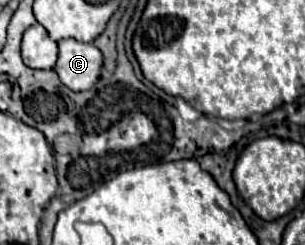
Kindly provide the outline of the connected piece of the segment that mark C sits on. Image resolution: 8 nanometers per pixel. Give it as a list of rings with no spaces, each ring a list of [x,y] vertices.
[[[68,38],[58,42],[58,60],[54,72],[66,88],[82,92],[92,88],[98,80],[102,60],[102,52],[94,44],[84,44]]]

